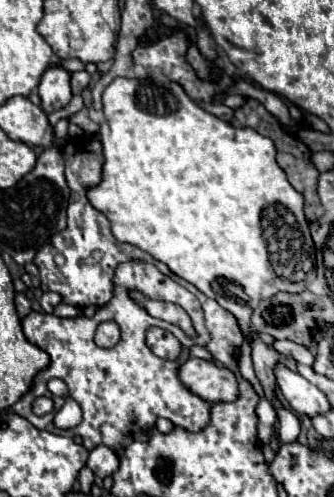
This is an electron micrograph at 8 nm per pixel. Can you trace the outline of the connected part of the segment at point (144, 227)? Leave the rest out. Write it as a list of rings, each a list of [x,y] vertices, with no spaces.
[[[117,77],[105,91],[103,91],[103,113],[105,119],[101,123],[101,143],[103,143],[103,169],[101,169],[101,183],[95,187],[87,189],[87,199],[91,201],[91,205],[101,211],[109,221],[111,221],[111,231],[119,241],[131,243],[143,251],[147,251],[151,257],[155,257],[157,261],[165,263],[175,275],[179,275],[181,279],[193,283],[203,295],[215,299],[223,309],[227,309],[229,313],[235,315],[235,319],[239,321],[239,327],[243,331],[243,345],[241,345],[241,357],[239,357],[239,369],[241,375],[257,389],[261,401],[257,405],[257,415],[259,415],[259,437],[261,443],[269,443],[271,433],[273,433],[273,423],[277,419],[277,413],[273,409],[273,405],[265,399],[263,389],[255,377],[253,371],[253,361],[249,359],[249,349],[251,349],[251,313],[253,309],[259,305],[259,301],[273,297],[279,291],[285,293],[301,293],[307,289],[307,285],[315,279],[315,247],[313,247],[313,239],[309,233],[309,221],[303,215],[303,197],[297,189],[293,189],[293,185],[289,185],[283,169],[277,165],[275,161],[275,145],[269,137],[259,135],[255,129],[249,127],[235,128],[229,123],[217,119],[215,115],[203,111],[187,93],[181,85],[159,77],[159,79],[125,79],[125,77]]]

